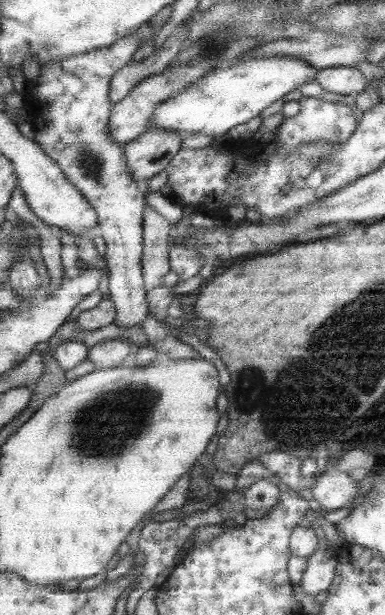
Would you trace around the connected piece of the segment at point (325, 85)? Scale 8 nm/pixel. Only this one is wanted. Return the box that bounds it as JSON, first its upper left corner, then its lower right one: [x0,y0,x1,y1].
[316,66,368,95]

